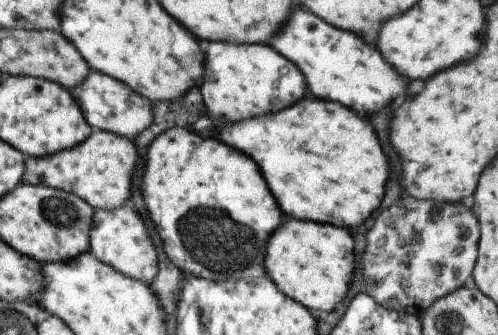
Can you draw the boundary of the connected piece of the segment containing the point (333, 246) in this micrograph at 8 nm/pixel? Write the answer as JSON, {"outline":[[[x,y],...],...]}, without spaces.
{"outline":[[[290,219],[268,241],[266,271],[278,289],[315,313],[330,313],[342,303],[354,277],[354,241],[348,229]]]}

